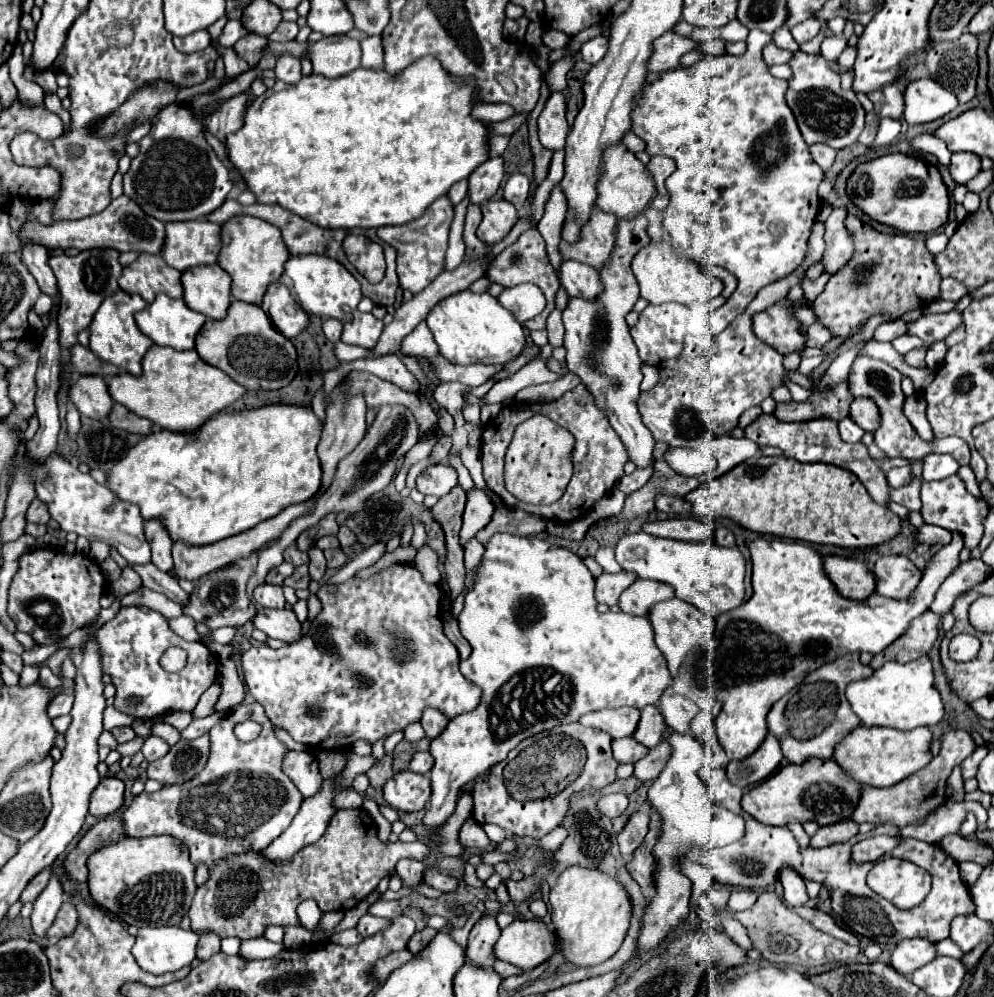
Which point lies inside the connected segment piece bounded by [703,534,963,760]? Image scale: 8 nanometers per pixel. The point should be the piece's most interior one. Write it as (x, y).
(795, 621)

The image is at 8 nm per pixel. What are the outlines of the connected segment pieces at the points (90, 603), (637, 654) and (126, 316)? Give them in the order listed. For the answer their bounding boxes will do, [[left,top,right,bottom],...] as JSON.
[[7,548,105,644],[423,534,673,826],[87,290,153,376]]

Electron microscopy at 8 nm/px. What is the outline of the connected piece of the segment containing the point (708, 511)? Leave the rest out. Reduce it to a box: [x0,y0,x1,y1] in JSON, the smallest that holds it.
[685,456,901,548]

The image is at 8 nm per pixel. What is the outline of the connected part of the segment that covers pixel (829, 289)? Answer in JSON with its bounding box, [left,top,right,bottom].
[813,216,941,338]

